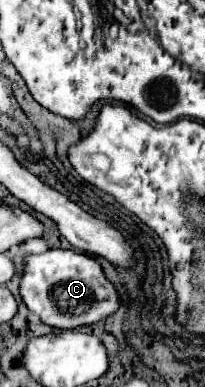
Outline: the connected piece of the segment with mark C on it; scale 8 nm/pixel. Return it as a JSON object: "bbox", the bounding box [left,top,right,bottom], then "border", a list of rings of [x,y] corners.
{"bbox":[20,249,122,329],"border":[[[48,249],[46,253],[30,255],[26,259],[20,295],[32,313],[56,329],[94,325],[114,315],[122,305],[116,287],[106,279],[98,259],[72,249]]]}

